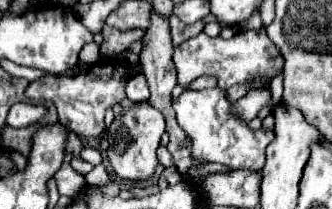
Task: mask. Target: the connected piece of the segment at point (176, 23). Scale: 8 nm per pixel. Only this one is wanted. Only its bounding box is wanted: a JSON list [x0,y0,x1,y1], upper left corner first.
[168,16,204,46]

